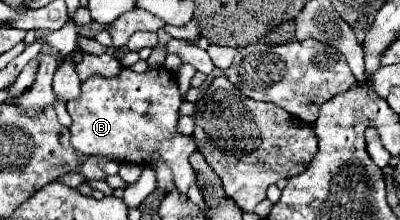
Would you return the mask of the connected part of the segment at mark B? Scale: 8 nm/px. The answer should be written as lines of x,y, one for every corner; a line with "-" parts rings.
164,66
150,68
144,74
136,74
130,68
122,68
120,76
112,80
102,80
100,76
92,76
86,82
82,82
80,100
72,100
72,104
66,106
72,116
70,142
76,152
82,152
88,156
102,154
106,158
112,158
118,162
132,162
132,164
148,164
154,154
160,154
162,160
172,168
176,188
186,198
188,186
196,182
196,170
190,166
190,154
196,152
196,144
192,136
182,136
176,132
176,122
178,122
176,102
182,102
182,94
180,94
176,76
168,72

